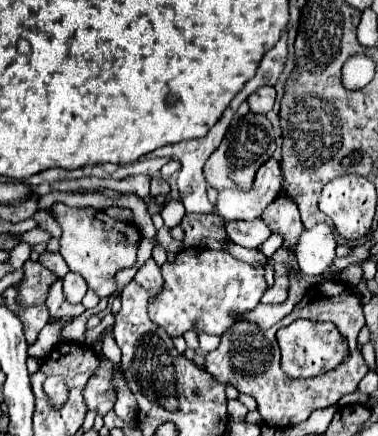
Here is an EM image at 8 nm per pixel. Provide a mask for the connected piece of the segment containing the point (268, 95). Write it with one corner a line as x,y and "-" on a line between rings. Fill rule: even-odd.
262,87
256,93
252,93
248,97
248,105
252,113
262,113
266,115
268,111
272,111
274,107
274,99
276,99
276,89
274,87

